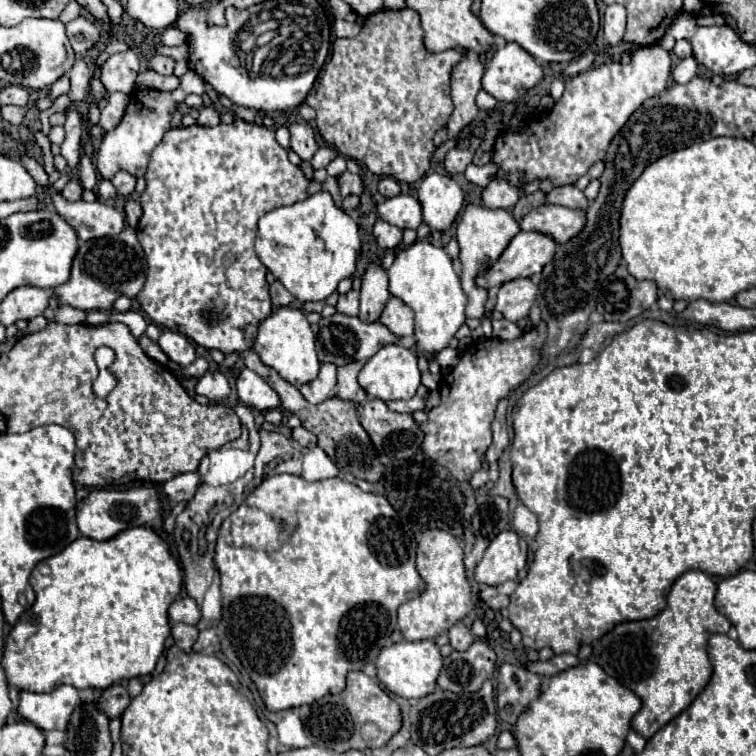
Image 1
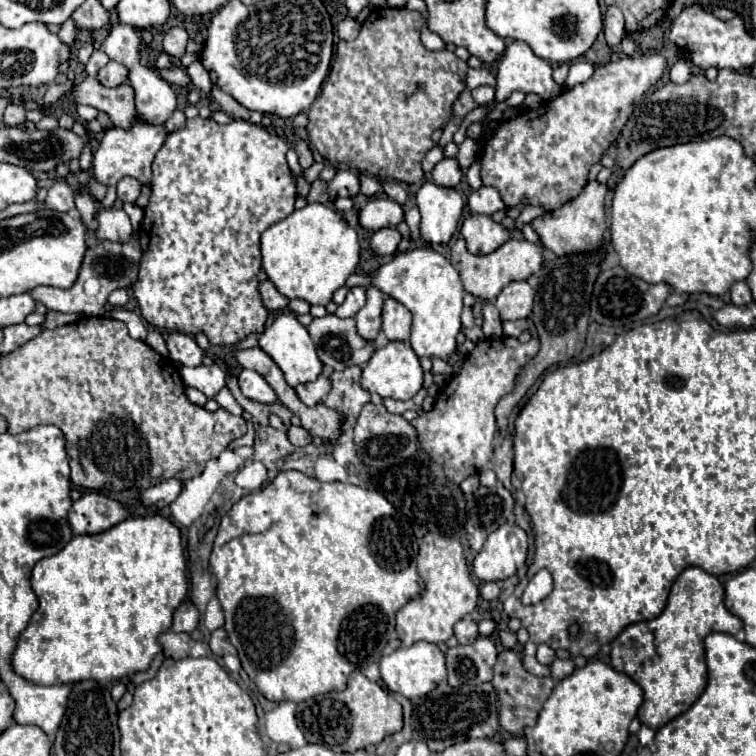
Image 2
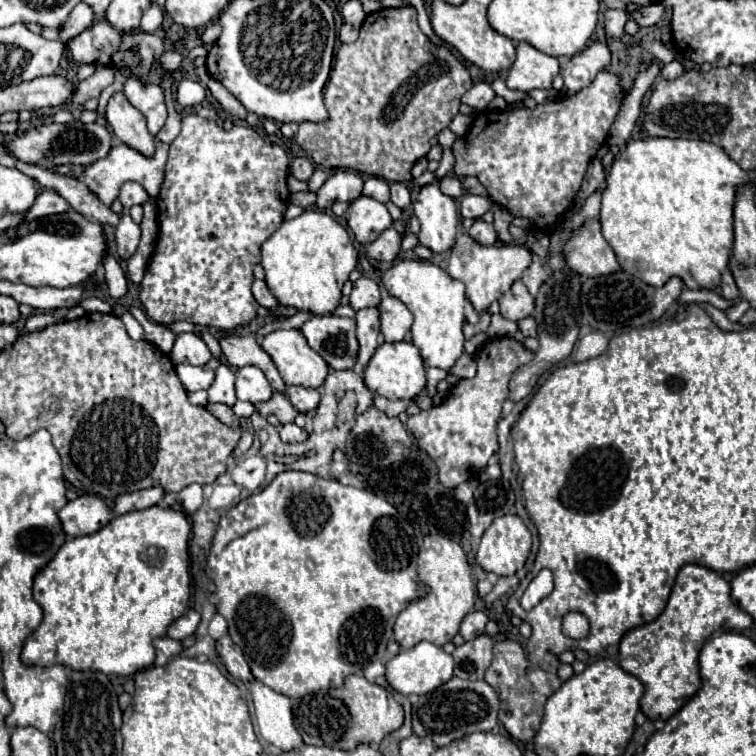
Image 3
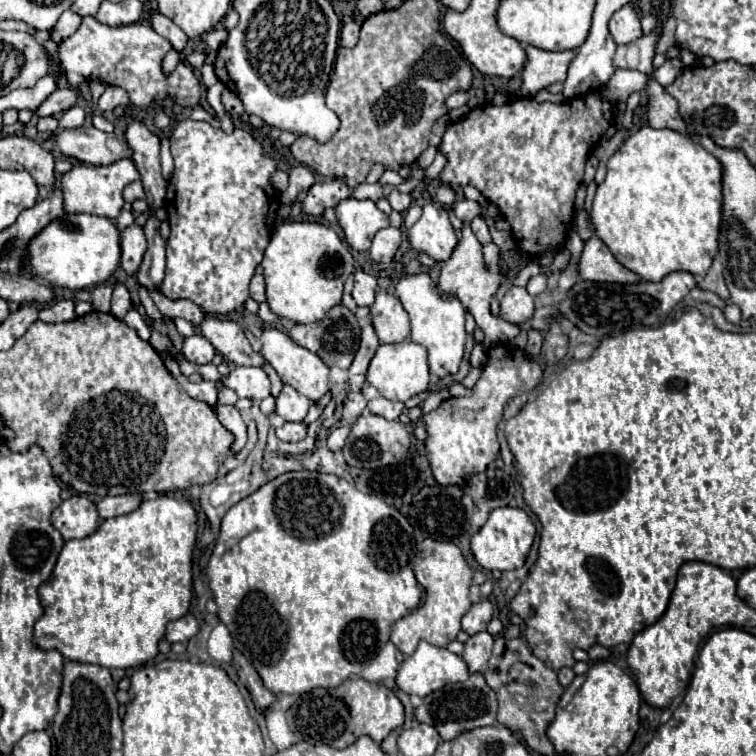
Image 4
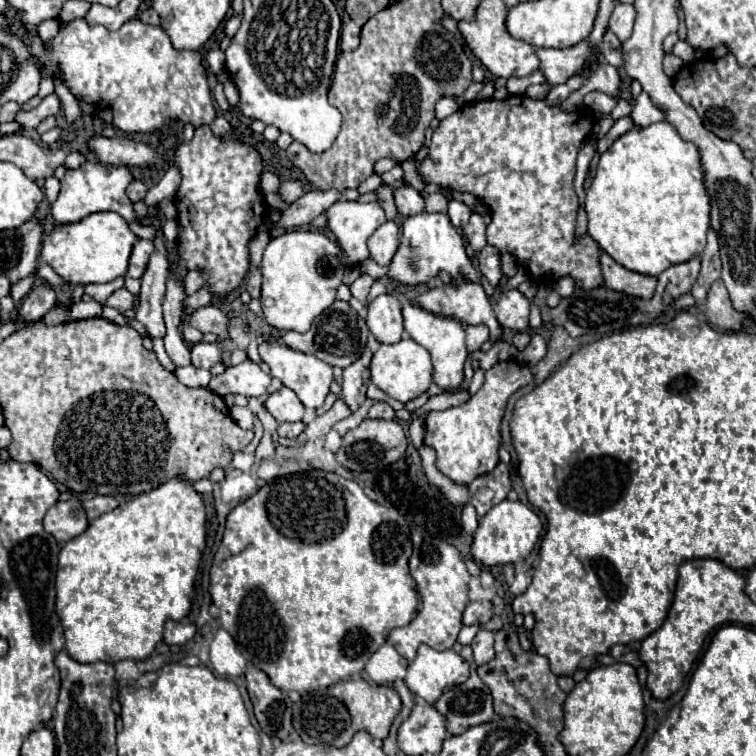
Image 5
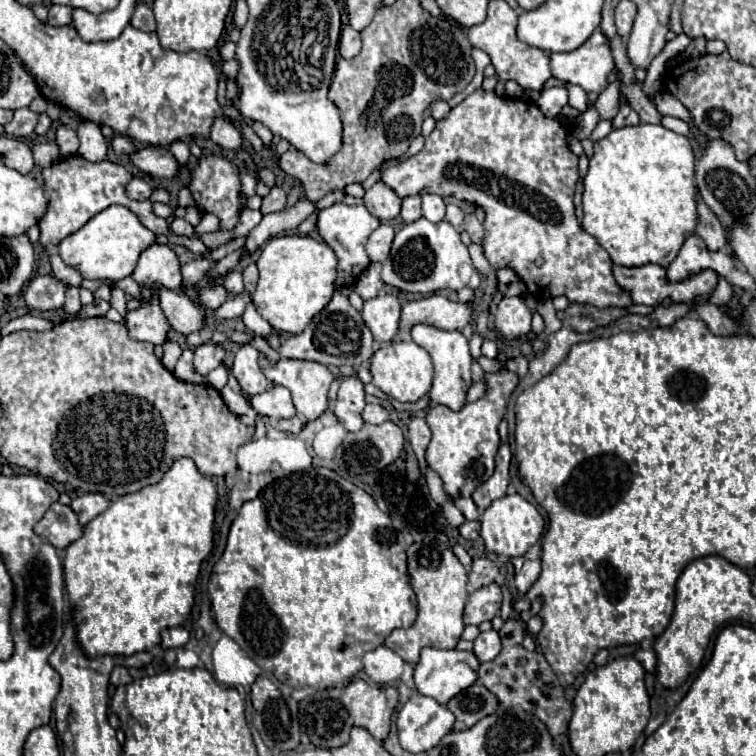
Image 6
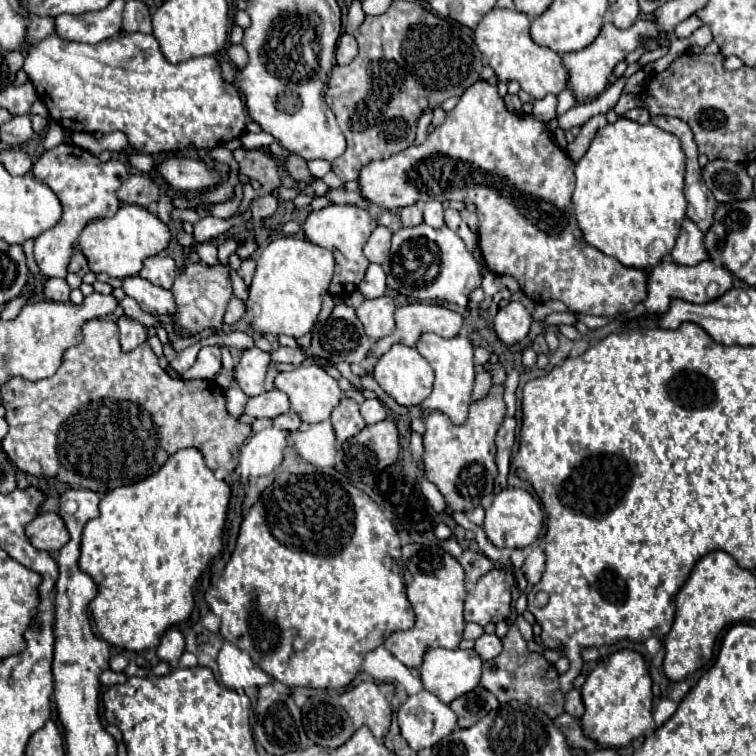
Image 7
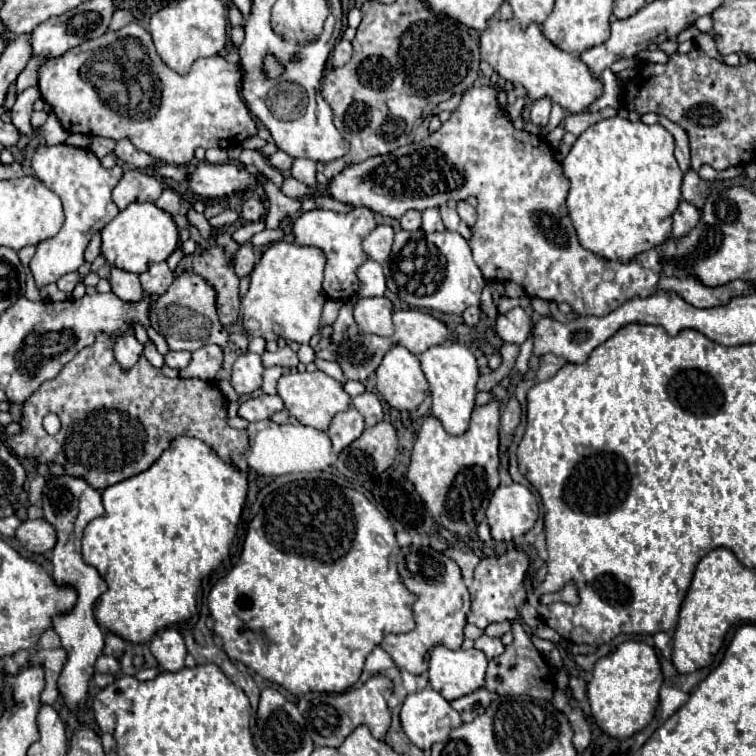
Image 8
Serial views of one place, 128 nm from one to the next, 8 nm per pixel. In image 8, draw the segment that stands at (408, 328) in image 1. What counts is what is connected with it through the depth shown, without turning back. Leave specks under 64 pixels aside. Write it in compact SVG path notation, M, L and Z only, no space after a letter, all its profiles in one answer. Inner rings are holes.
M360 298L354 306L354 320L366 334L390 336L392 328L392 302L388 298Z

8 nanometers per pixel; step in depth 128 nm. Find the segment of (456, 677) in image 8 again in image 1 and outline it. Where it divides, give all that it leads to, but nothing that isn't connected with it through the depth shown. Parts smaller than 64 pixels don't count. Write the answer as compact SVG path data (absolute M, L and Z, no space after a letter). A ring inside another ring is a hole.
M418 640L418 642L398 642L386 646L380 656L376 658L378 664L378 682L392 694L402 698L422 698L436 690L436 678L442 670L442 654L440 648L432 640Z

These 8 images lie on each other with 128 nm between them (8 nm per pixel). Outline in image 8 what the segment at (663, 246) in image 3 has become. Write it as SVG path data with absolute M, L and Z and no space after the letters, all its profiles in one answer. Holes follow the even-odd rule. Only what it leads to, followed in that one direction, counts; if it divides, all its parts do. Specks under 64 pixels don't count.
M614 116L614 118L604 118L600 122L596 122L594 126L590 126L586 132L582 132L576 140L576 144L572 146L572 150L568 152L568 156L564 158L562 162L562 170L564 170L564 176L570 180L570 192L568 192L568 198L566 198L566 208L568 208L568 214L570 214L570 220L578 232L578 240L584 248L604 256L604 258L610 258L610 260L618 260L618 262L628 262L632 260L638 252L644 252L648 248L654 248L656 244L664 242L670 232L672 232L672 214L674 210L678 208L678 202L680 202L680 186L682 186L682 172L678 168L678 162L674 158L674 138L672 134L662 128L660 124L642 124L642 122L630 122L630 120L624 120L620 116Z

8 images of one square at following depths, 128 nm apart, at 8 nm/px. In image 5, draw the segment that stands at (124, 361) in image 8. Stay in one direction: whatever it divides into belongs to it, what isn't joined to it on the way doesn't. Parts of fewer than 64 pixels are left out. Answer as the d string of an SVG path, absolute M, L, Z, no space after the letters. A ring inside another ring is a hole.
M158 232L154 246L156 246L156 252L152 254L148 268L142 276L140 304L134 312L136 312L136 320L146 328L150 338L164 338L166 324L164 324L164 316L162 316L162 304L164 304L164 296L166 296L168 256L166 256L162 232Z

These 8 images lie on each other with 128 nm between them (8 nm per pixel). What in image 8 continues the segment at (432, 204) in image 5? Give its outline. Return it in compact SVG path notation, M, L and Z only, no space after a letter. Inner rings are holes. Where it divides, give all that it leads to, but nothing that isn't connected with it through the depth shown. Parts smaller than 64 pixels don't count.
M430 208L430 210L422 212L422 230L428 230L428 232L444 232L446 230L438 208Z

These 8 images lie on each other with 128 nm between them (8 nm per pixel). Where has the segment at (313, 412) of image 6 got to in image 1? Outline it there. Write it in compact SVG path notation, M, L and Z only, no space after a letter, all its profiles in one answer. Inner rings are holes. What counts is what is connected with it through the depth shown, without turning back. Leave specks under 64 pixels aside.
M276 308L258 328L258 336L254 340L254 352L262 358L264 364L274 368L284 380L300 388L302 384L308 384L316 380L316 374L320 370L320 362L316 356L316 340L310 330L310 324L306 322L306 316L298 308Z

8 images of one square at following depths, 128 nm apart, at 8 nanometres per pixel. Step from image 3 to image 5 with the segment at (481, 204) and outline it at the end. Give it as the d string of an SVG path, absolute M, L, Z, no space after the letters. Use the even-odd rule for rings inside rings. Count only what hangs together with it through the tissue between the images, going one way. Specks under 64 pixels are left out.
M450 200L448 204L448 216L450 216L450 222L454 228L462 228L468 218L470 218L470 208L464 204L464 202L456 202L456 200Z

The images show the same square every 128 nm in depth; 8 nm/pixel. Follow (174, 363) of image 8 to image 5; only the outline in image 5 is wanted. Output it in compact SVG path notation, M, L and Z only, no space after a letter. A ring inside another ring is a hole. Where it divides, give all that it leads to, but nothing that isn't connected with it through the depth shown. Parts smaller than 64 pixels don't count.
M178 366L174 370L176 378L184 384L184 386L190 386L190 388L206 388L208 382L210 382L210 372L208 370L200 370L196 366Z

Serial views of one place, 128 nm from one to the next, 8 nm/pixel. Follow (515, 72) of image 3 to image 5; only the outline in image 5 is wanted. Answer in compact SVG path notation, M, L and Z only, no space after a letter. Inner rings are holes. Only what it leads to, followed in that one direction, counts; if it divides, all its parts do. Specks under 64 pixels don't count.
M588 40L564 50L538 48L536 54L542 62L540 70L546 74L548 82L552 86L564 84L568 78L572 78L572 74L580 74L580 70L588 66Z

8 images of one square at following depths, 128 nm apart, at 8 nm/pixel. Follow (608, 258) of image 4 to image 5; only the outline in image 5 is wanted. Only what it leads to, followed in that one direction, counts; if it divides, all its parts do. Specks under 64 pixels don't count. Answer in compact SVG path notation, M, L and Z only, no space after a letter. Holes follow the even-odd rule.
M606 252L600 256L604 284L616 292L634 296L634 298L652 298L656 288L656 276L646 276L640 272L632 272L618 262L614 262Z

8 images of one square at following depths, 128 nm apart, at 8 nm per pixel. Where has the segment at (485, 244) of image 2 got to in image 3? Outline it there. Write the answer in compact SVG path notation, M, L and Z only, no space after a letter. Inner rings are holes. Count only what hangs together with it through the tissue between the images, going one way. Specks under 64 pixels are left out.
M476 220L476 222L472 224L472 228L468 230L468 234L470 234L476 242L480 242L480 244L494 244L494 242L498 240L494 226L488 224L488 222L482 222L482 220Z

